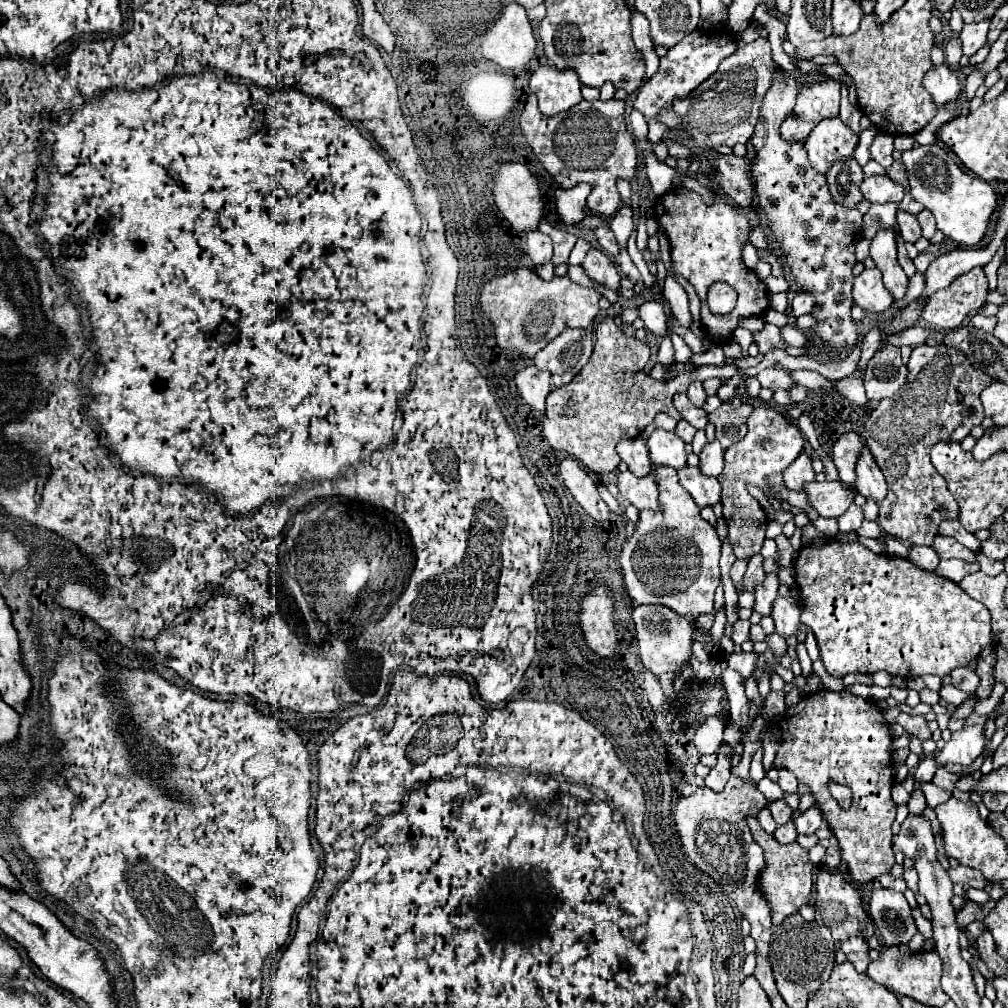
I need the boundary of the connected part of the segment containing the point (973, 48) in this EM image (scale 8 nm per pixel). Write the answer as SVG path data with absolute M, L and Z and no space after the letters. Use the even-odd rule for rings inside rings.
M989 20L977 24L965 24L959 38L963 42L963 54L971 56L985 44L985 34L989 30Z

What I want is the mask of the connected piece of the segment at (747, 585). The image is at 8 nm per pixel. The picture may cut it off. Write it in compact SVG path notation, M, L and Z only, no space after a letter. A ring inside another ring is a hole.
M755 554L749 558L749 566L747 566L747 572L743 576L743 582L741 582L741 588L743 592L753 592L753 586L757 586L757 582L765 578L765 570L763 570L763 556Z

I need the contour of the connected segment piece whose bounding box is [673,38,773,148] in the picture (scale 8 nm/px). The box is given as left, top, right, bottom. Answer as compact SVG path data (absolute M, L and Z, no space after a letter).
M755 40L739 48L733 56L725 58L717 72L711 74L689 98L675 102L673 108L683 120L683 130L703 148L713 148L715 144L735 146L737 142L747 142L753 136L753 128L759 118L759 108L773 82L773 58L769 40Z

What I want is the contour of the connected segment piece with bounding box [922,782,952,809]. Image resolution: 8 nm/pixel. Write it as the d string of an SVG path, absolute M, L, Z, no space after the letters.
M932 782L922 784L922 791L925 795L929 807L935 809L939 804L943 804L951 798L952 793L938 788Z

